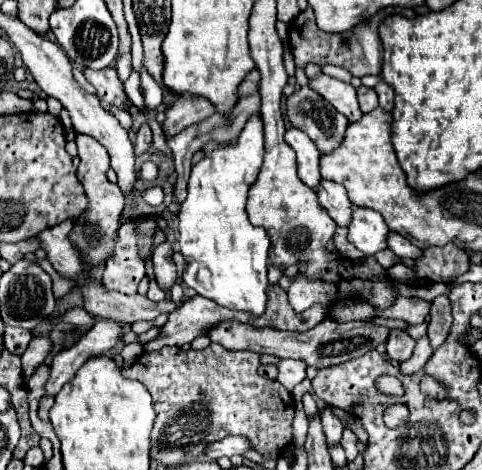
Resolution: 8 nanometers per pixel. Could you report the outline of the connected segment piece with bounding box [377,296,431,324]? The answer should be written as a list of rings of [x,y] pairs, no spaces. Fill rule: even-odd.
[[[399,296],[397,304],[393,304],[389,312],[377,312],[377,314],[385,318],[399,318],[399,320],[405,320],[407,324],[421,324],[429,314],[429,308],[431,308],[429,300],[411,300],[411,298]]]

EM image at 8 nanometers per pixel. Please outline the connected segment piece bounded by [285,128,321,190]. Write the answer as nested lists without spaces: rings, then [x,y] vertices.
[[[289,128],[285,132],[285,142],[295,150],[297,154],[297,172],[299,178],[313,190],[319,188],[321,182],[321,174],[319,174],[319,150],[313,144],[313,140],[297,130],[297,128]]]

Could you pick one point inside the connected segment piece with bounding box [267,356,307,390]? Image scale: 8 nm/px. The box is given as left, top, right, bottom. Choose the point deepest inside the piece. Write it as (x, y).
(291, 372)

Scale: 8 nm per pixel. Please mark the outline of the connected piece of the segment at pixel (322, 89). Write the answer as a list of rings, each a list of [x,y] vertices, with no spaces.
[[[319,72],[311,82],[309,86],[319,92],[331,106],[335,106],[337,112],[345,114],[349,118],[349,122],[355,122],[363,116],[363,112],[359,110],[359,104],[357,104],[357,92],[351,84],[345,84],[341,80],[335,80],[323,72]]]

